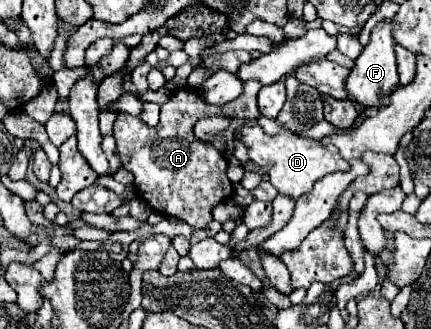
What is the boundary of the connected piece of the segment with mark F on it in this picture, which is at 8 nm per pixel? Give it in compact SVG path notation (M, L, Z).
M385 19L375 25L371 31L371 41L363 49L363 53L355 59L355 67L351 69L347 77L347 91L353 101L357 101L363 107L381 107L387 103L391 91L399 85L399 71L397 71L397 57L395 57L395 39L393 39L395 23Z

